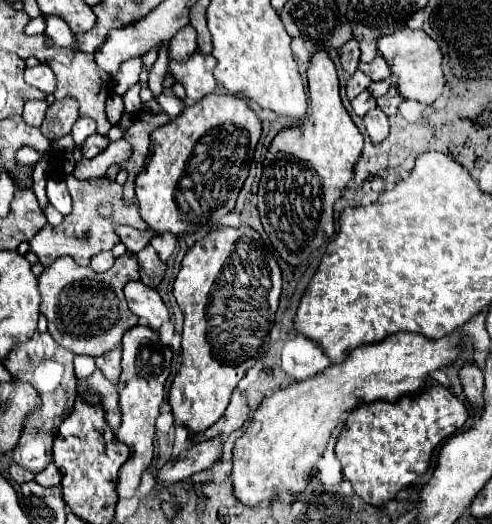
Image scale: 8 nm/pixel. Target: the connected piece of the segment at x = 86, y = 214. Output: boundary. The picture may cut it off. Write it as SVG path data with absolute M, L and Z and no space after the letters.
M67 174L65 182L69 186L69 194L73 196L73 212L69 216L65 216L59 226L49 226L47 224L47 226L43 226L43 230L39 230L39 234L35 234L35 238L29 240L31 250L37 254L37 258L39 258L39 262L43 266L51 266L51 262L55 262L61 256L71 256L77 264L87 266L91 256L95 256L95 254L99 254L103 250L111 250L119 242L119 236L115 234L115 224L121 224L117 216L121 216L123 212L113 210L111 218L103 218L99 214L99 206L97 206L97 190L83 190L83 186L119 186L119 184L105 178L105 176L79 180L73 174Z

